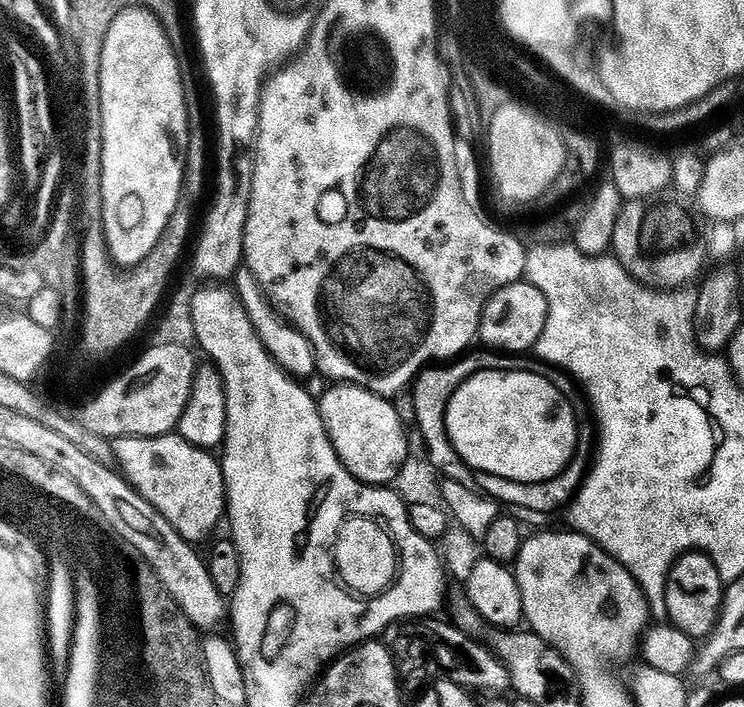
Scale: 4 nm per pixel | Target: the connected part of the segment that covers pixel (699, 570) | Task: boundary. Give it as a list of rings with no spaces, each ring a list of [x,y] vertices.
[[[687,552],[677,560],[668,575],[664,612],[672,619],[669,620],[671,627],[693,638],[706,638],[720,621],[725,591],[724,579],[718,574],[718,566],[714,566],[712,559],[704,552]]]

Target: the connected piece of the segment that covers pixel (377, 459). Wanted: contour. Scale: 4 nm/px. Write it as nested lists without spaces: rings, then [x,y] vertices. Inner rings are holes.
[[[333,383],[331,387],[324,397],[319,397],[318,403],[322,422],[340,461],[364,484],[391,485],[410,457],[408,436],[399,410],[392,405],[395,403],[357,384]]]

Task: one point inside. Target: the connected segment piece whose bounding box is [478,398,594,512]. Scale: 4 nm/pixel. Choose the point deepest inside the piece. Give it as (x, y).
(549, 496)

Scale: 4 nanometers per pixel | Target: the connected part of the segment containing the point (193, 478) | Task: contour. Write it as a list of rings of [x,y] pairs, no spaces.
[[[169,434],[167,436],[129,436],[115,441],[115,463],[121,464],[123,475],[138,492],[163,518],[166,518],[174,530],[193,546],[200,543],[215,530],[219,524],[223,525],[228,510],[228,491],[224,481],[224,465],[216,460],[207,448],[194,446],[183,434]]]

